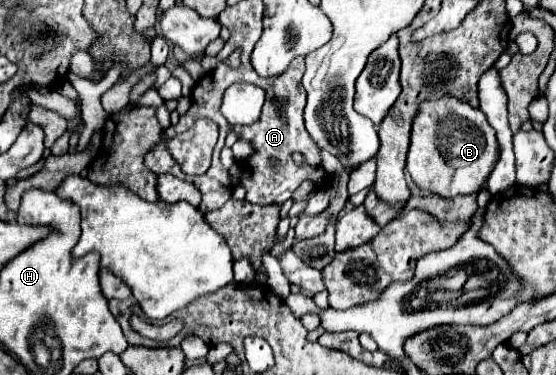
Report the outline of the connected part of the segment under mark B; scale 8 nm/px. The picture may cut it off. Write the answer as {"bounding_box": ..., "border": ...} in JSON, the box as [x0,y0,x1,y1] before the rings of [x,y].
{"bounding_box":[408,95,496,197],"border":[[[444,95],[438,101],[424,101],[420,105],[412,121],[408,151],[408,173],[420,189],[442,197],[476,193],[482,189],[482,183],[492,173],[496,161],[496,131],[480,109],[474,109],[466,101],[450,95]]]}

